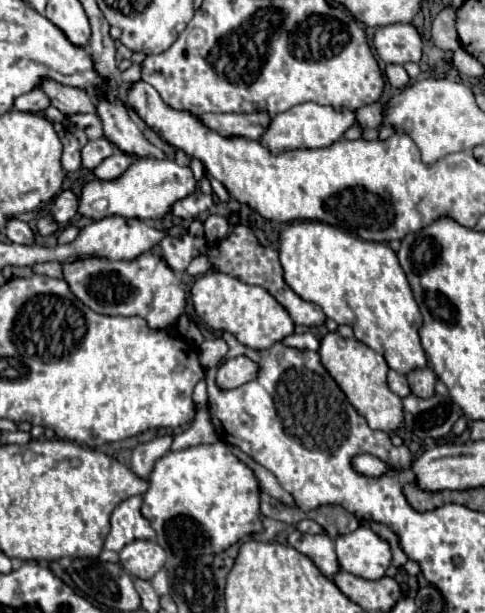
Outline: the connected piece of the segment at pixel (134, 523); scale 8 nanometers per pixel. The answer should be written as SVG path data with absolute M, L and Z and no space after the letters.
M135 495L125 499L111 513L111 531L105 539L105 549L121 551L127 543L135 539L155 539L155 531L141 515L143 497Z

